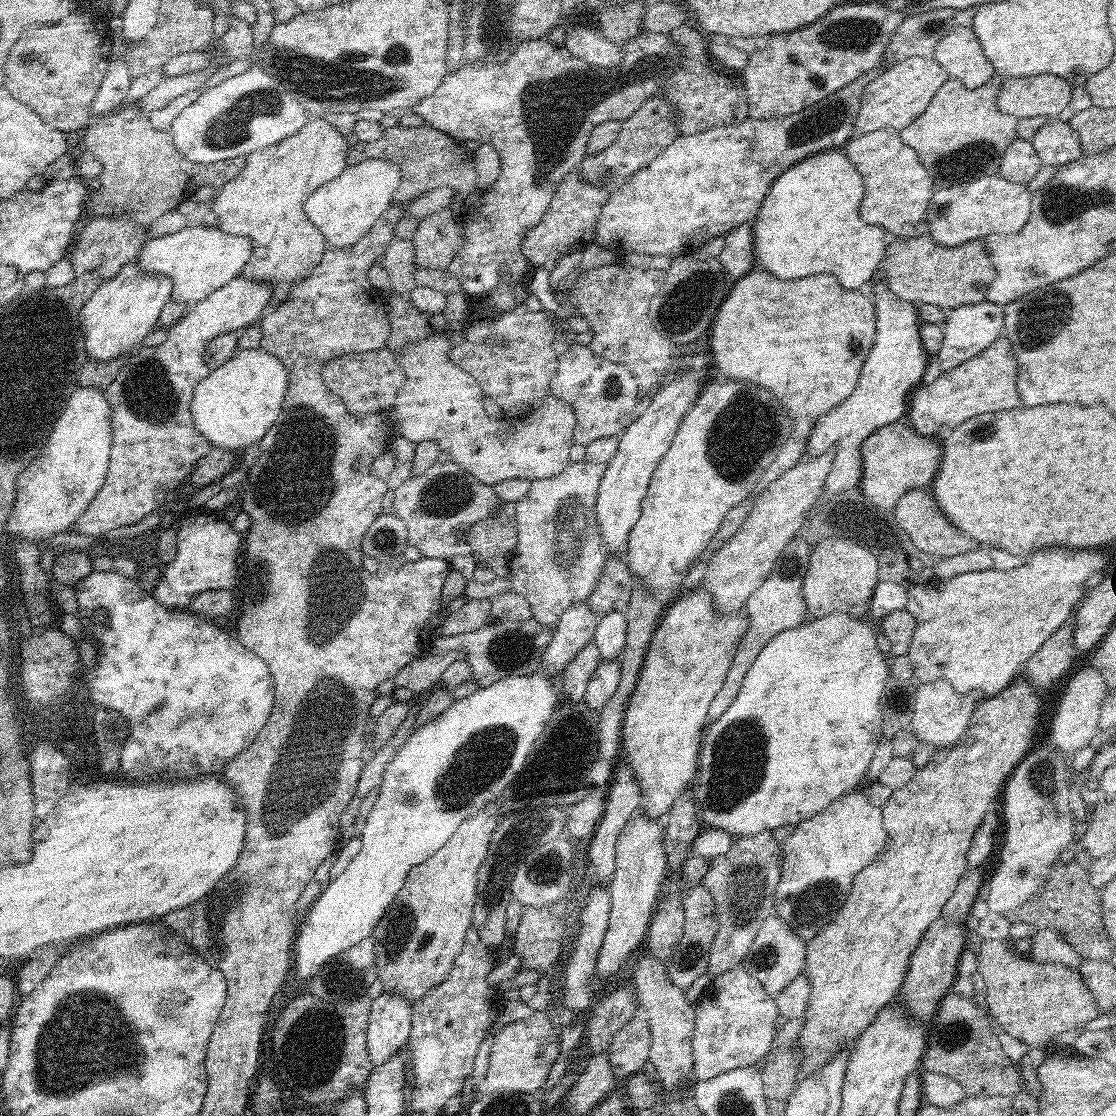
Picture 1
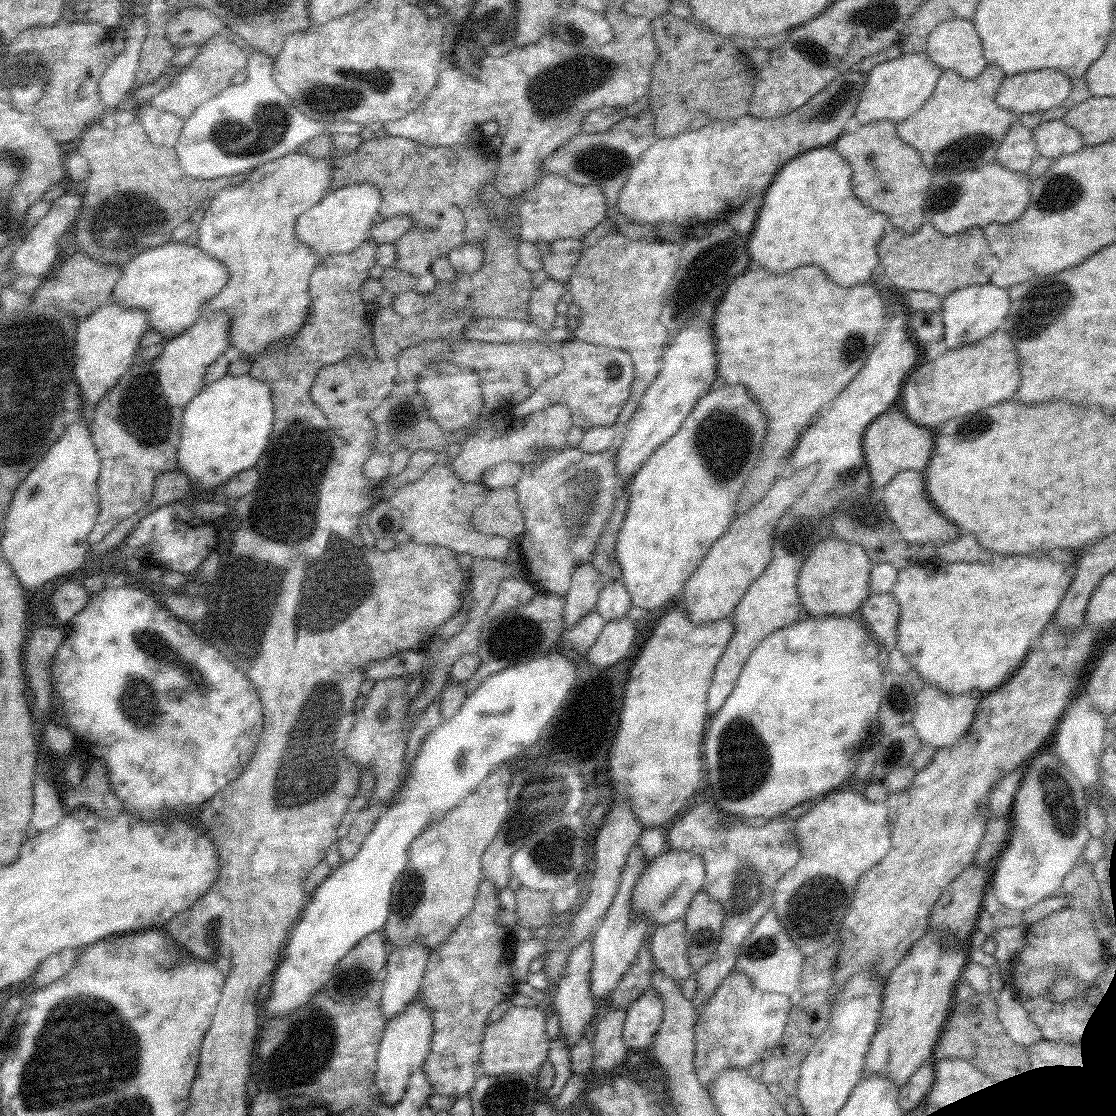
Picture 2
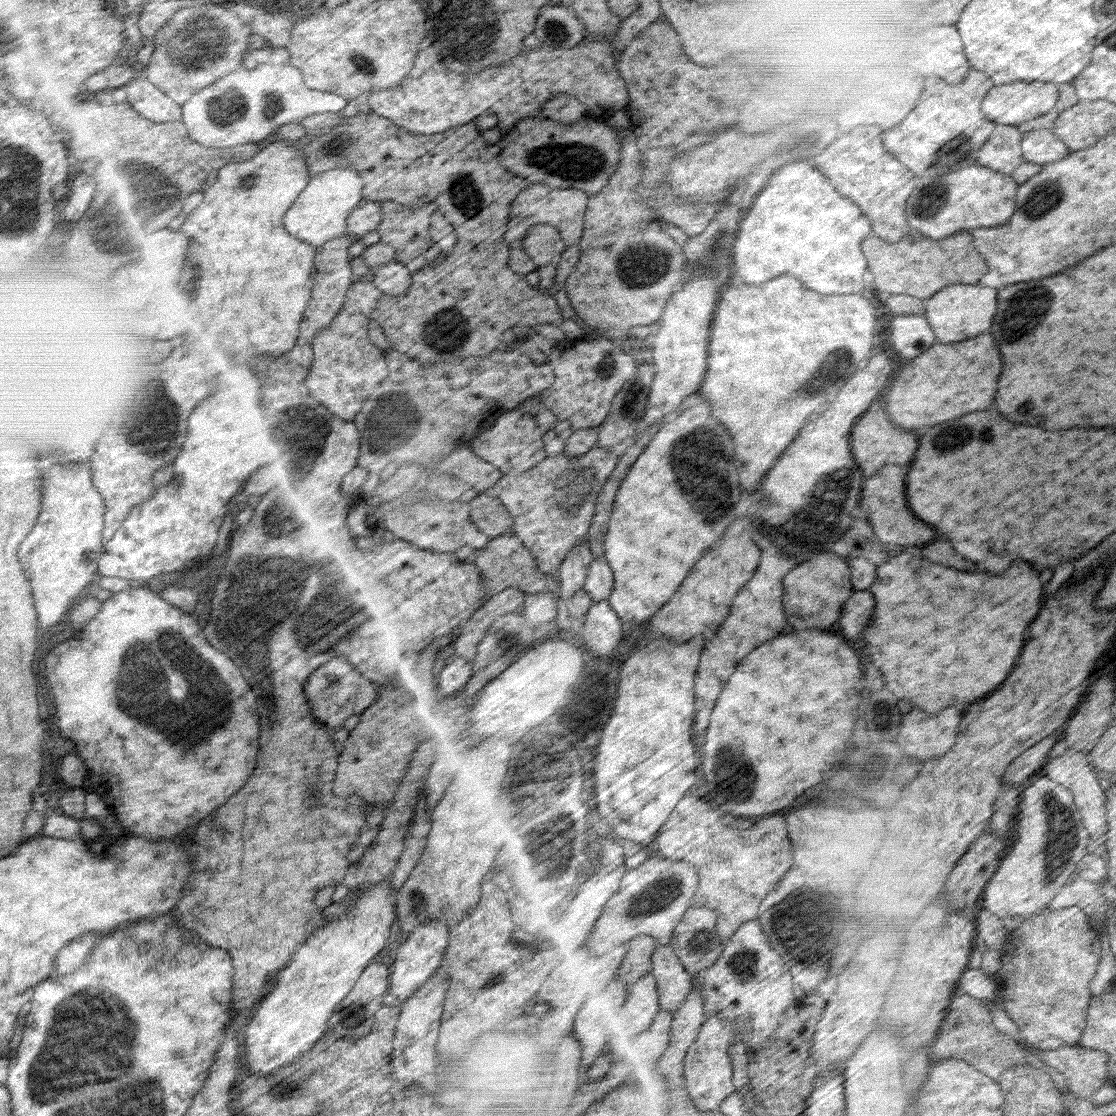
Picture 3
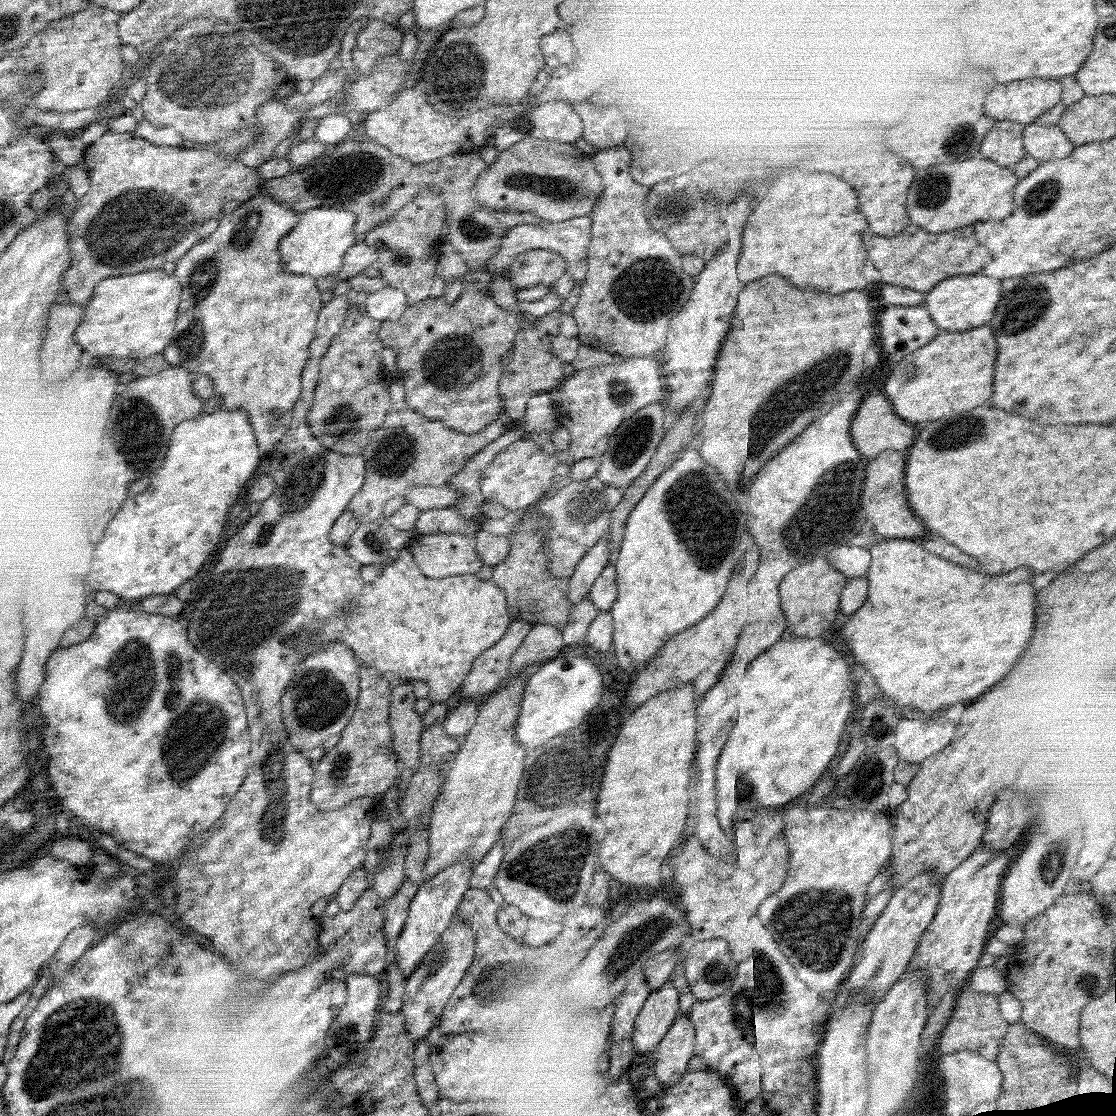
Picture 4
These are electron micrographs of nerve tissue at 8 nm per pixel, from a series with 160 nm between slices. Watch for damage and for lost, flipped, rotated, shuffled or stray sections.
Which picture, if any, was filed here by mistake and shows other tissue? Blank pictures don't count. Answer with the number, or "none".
none

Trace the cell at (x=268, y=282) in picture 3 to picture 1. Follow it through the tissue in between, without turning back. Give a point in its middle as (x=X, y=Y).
(x=266, y=202)

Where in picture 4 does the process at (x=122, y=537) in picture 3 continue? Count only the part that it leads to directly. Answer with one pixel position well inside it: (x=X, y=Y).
(x=158, y=540)

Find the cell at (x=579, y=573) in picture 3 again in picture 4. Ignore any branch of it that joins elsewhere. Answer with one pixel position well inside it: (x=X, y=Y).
(x=596, y=564)

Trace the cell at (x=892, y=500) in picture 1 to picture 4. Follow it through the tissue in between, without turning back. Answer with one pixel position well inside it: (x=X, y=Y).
(x=876, y=428)

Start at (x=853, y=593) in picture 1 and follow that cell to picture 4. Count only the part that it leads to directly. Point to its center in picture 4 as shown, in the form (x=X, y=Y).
(x=811, y=594)

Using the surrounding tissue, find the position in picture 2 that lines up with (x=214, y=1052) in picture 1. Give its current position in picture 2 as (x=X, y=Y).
(x=218, y=1039)

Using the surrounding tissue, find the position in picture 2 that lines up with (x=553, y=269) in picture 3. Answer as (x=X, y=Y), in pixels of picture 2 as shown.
(x=563, y=267)

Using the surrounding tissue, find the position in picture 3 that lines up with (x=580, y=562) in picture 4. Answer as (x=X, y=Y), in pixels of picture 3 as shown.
(x=574, y=532)

